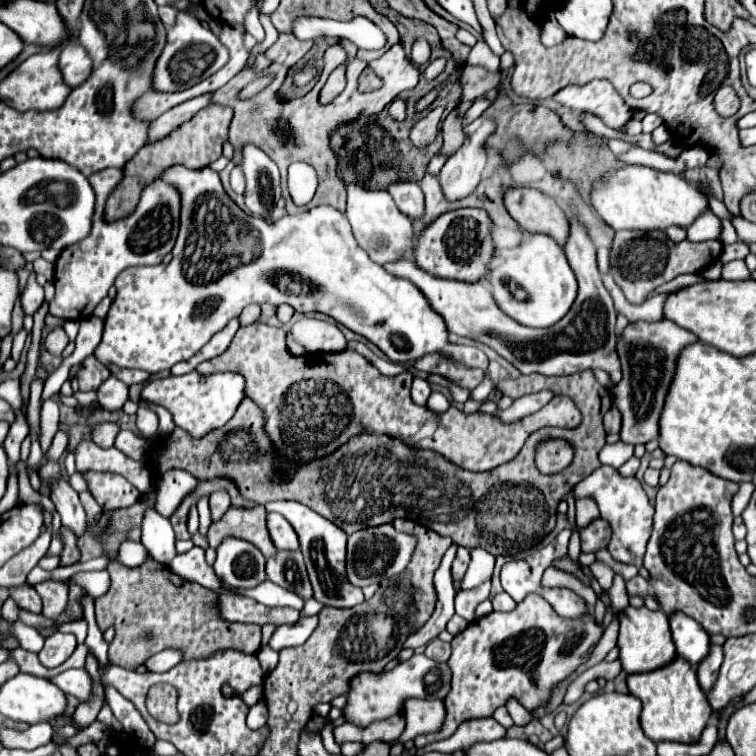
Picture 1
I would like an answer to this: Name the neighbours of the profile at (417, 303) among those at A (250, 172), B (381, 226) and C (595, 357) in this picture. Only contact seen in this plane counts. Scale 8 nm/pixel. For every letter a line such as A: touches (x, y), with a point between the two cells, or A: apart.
A: touches (257, 215)
B: touches (358, 243)
C: touches (419, 293)

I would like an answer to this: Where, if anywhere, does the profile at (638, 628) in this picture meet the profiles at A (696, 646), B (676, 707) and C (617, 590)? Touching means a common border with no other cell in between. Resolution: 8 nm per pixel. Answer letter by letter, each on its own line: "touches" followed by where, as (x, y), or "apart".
A: touches (671, 634)
B: touches (654, 669)
C: touches (621, 609)

